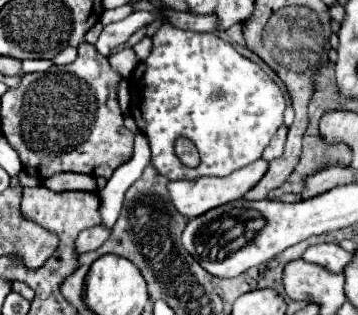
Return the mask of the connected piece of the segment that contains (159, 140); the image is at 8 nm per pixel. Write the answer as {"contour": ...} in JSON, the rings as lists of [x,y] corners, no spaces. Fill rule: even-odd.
{"contour":[[[167,19],[151,37],[153,49],[145,61],[135,69],[133,83],[139,87],[141,101],[131,107],[131,115],[151,145],[151,165],[167,179],[199,179],[203,175],[225,177],[235,169],[241,169],[263,155],[275,131],[283,125],[285,95],[275,81],[251,59],[243,57],[229,41],[215,33],[197,33],[181,27],[173,27]],[[185,137],[195,143],[201,163],[199,167],[187,167],[175,155],[175,141]]]}

